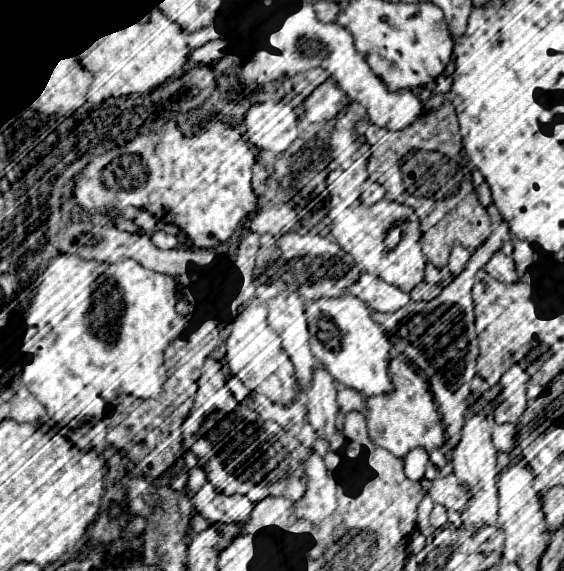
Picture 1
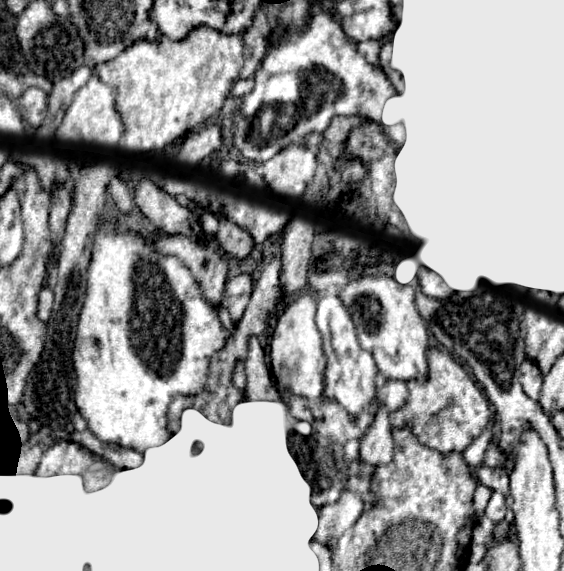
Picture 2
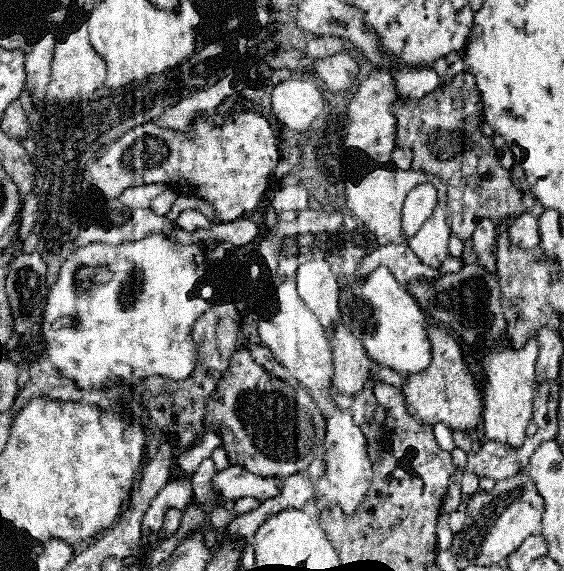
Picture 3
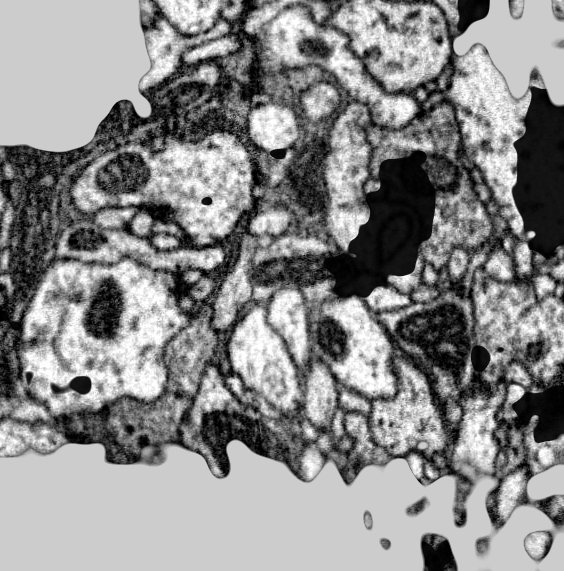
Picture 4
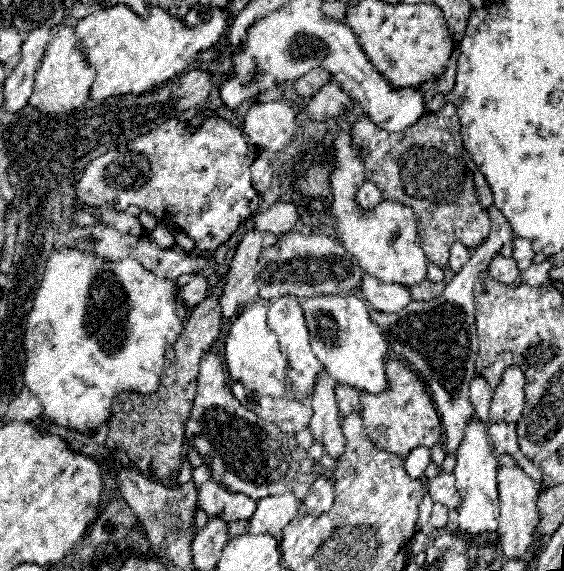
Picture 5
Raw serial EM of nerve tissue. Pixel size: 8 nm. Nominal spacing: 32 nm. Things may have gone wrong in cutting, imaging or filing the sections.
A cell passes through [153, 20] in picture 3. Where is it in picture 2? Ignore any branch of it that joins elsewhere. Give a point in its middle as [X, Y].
[163, 89]

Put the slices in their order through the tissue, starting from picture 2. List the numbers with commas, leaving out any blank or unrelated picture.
2, 5, 1, 4, 3

